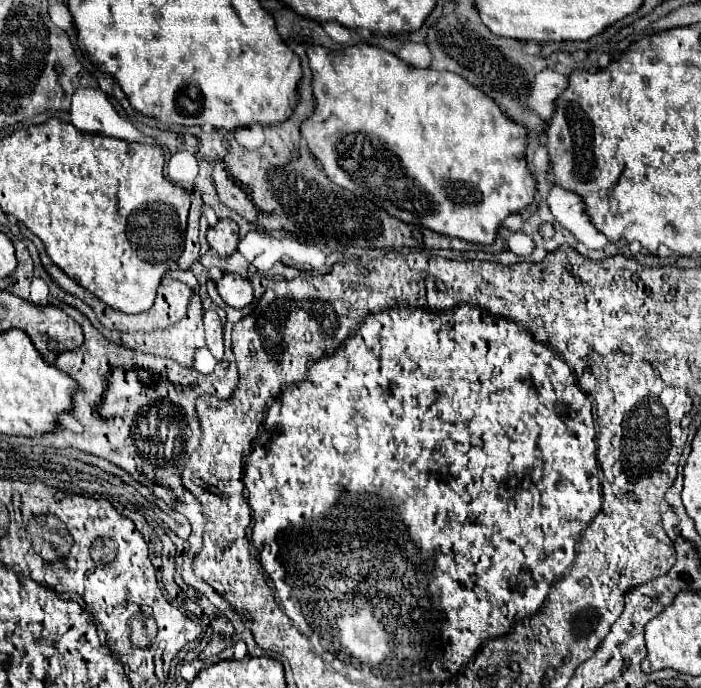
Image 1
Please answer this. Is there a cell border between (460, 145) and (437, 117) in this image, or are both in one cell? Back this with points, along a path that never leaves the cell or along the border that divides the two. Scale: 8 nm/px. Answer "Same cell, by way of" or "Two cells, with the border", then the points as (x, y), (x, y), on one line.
Same cell, by way of (460, 133)

